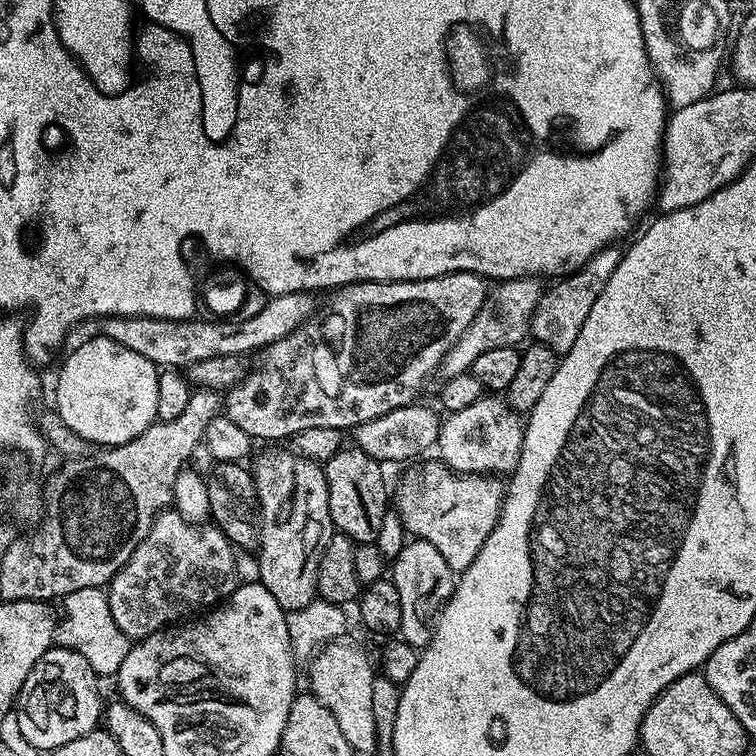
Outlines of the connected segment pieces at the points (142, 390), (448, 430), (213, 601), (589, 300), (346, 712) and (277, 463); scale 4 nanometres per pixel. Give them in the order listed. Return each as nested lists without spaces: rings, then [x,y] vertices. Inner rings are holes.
[[[97,334],[65,358],[56,376],[54,409],[74,434],[93,446],[125,444],[156,423],[159,377],[158,366],[150,358]]]
[[[485,394],[474,406],[451,413],[440,427],[439,459],[453,472],[465,474],[515,473],[523,455],[526,420],[500,394]]]
[[[178,511],[161,512],[150,534],[146,534],[146,538],[140,543],[130,562],[126,562],[122,570],[116,572],[111,584],[107,585],[110,614],[113,615],[118,630],[129,641],[143,640],[150,634],[175,625],[185,618],[195,617],[227,601],[238,583],[236,555],[238,555],[237,549],[230,543],[223,530],[217,528],[215,524],[211,522],[191,524],[189,520],[182,518],[182,514]]]
[[[612,246],[601,247],[600,251],[594,253],[591,258],[584,264],[584,267],[555,281],[553,288],[547,291],[547,294],[540,300],[540,304],[536,307],[536,313],[532,316],[531,335],[535,337],[539,343],[546,345],[548,348],[563,354],[568,352],[574,346],[574,342],[578,342],[578,336],[582,334],[582,326],[586,326],[586,318],[590,314],[590,310],[594,310],[594,302],[598,302],[598,294],[602,294],[604,284],[614,274],[614,270],[620,264],[622,255],[621,249],[608,248]]]
[[[335,642],[321,647],[315,653],[312,665],[311,695],[317,696],[334,718],[338,718],[338,726],[342,726],[342,734],[346,734],[346,742],[357,754],[375,753],[376,723],[374,722],[373,691],[377,673],[372,672],[372,660],[360,648],[346,642]]]
[[[272,446],[256,460],[254,475],[256,477],[256,495],[260,513],[260,576],[258,582],[274,594],[278,606],[285,614],[302,610],[317,599],[317,580],[319,563],[322,562],[324,548],[331,542],[334,529],[330,518],[330,494],[323,467],[317,461],[301,456],[295,450],[284,446]]]

